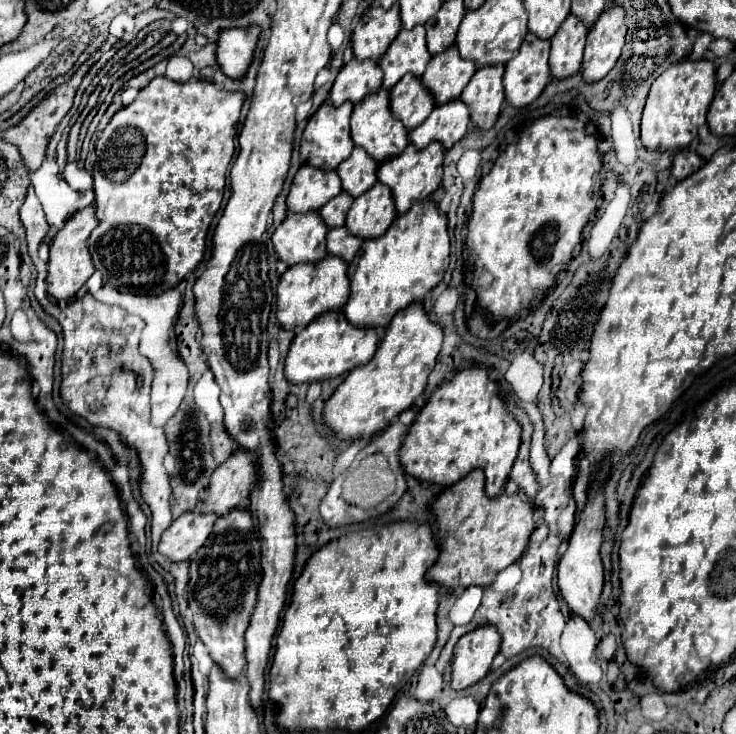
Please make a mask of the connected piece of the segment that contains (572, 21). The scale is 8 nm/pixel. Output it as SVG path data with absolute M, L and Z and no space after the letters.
M576 15L564 19L560 31L550 39L552 41L550 71L554 79L566 79L580 71L586 35L588 35L588 27L580 23Z

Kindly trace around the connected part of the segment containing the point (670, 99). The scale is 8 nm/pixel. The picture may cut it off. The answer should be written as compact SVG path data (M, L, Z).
M708 59L672 63L650 87L642 113L642 143L648 149L678 151L688 147L698 135L698 127L706 123L706 111L716 93L716 67Z

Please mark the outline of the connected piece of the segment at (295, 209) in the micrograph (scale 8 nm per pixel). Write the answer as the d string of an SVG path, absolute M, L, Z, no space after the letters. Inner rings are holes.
M302 165L292 181L286 205L292 213L316 211L342 191L336 171Z

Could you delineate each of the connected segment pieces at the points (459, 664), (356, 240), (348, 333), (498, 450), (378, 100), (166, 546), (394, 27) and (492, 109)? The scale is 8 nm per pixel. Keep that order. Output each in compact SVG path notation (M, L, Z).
M478 627L462 635L454 647L452 689L466 689L478 683L492 667L492 659L500 649L500 633L496 627Z
M332 227L326 235L326 241L328 241L328 253L340 255L346 261L352 261L362 245L362 239L346 231L346 227Z
M340 309L318 315L312 323L296 333L286 357L286 377L292 383L312 383L344 375L356 365L368 363L378 347L376 327L354 327Z
M472 365L462 371L458 371L450 381L444 381L426 401L426 405L418 411L416 423L406 433L404 445L400 449L400 461L404 465L404 471L416 479L438 483L438 485L450 485L466 477L474 469L482 469L486 475L486 493L498 495L504 489L504 483L510 475L512 463L518 453L520 445L520 423L510 415L506 409L498 385L490 379L488 369L482 365Z
M380 87L380 91L376 91L376 95L368 95L368 99L364 99L364 103L356 103L356 107L352 111L350 127L352 127L352 141L356 145L364 147L366 153L370 157L374 157L376 161L384 161L384 159L390 159L392 155L400 155L408 143L406 129L392 115L390 93L384 91L384 87Z
M198 509L180 515L164 531L158 551L172 561L190 559L212 533L216 519L216 513L200 513Z
M398 3L390 9L370 7L354 25L352 31L352 49L360 59L378 61L386 53L392 39L398 35L402 23L398 15Z
M484 65L474 73L460 95L460 99L464 99L464 103L470 107L474 125L480 129L492 127L504 105L502 75L504 65Z

